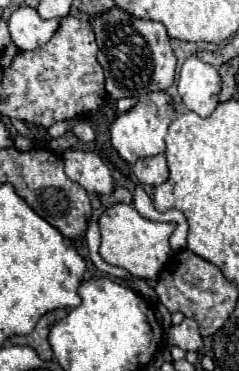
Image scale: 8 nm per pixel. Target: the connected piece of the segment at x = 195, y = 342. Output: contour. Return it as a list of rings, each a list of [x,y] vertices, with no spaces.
[[[185,318],[179,326],[171,326],[165,334],[165,344],[167,346],[179,346],[183,350],[201,350],[203,348],[203,340],[199,334],[199,328],[195,324],[195,320]]]

